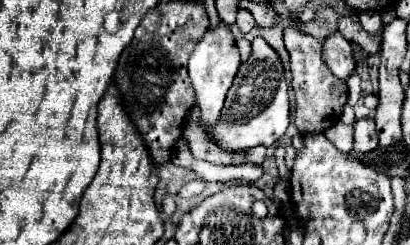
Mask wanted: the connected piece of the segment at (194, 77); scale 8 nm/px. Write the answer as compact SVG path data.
M221 22L221 26L217 30L209 30L201 42L195 46L193 54L189 56L189 78L193 82L193 88L195 88L195 100L197 100L197 108L199 108L199 126L203 128L205 132L205 138L207 142L215 144L217 146L217 140L213 138L211 134L211 128L217 124L219 116L221 116L221 106L223 106L223 100L227 96L227 90L231 88L233 84L233 78L237 74L237 68L239 68L241 60L239 60L239 50L237 50L237 44L235 44L235 38L231 34L231 30Z

